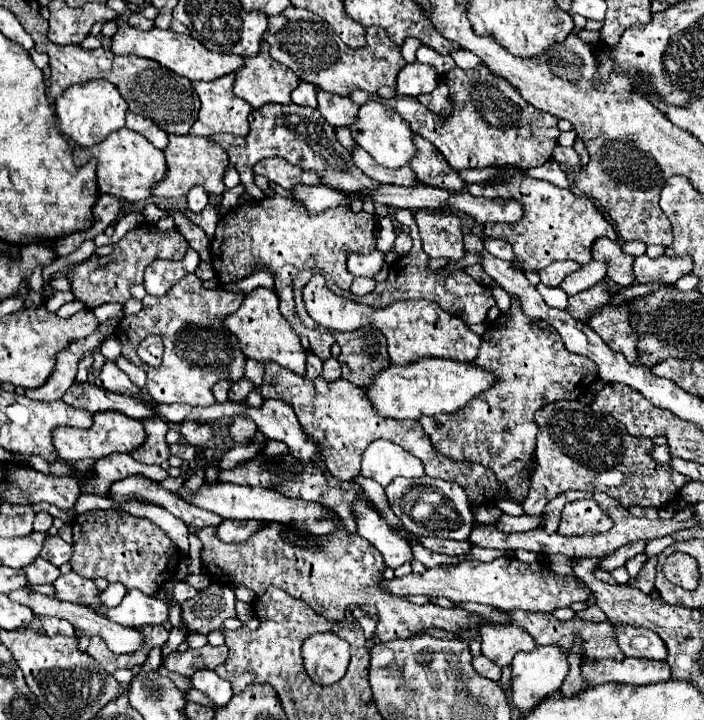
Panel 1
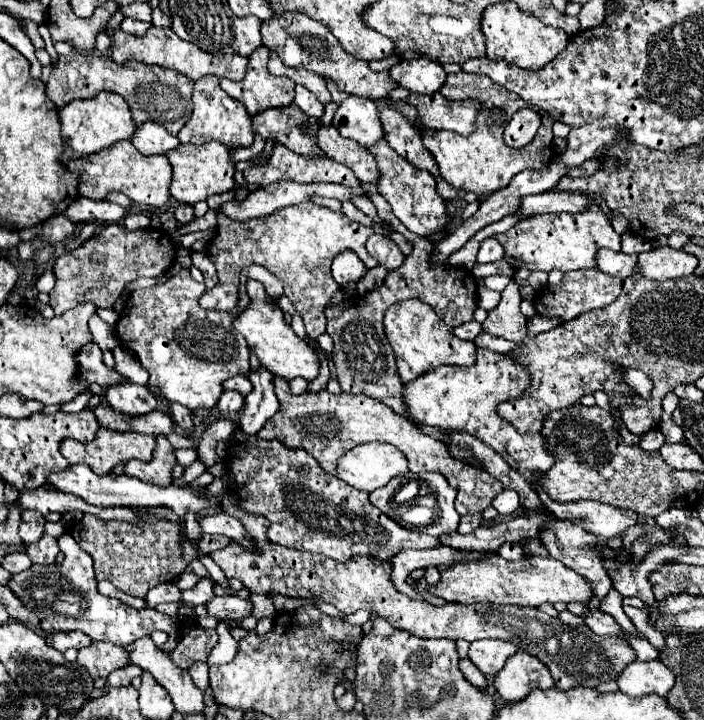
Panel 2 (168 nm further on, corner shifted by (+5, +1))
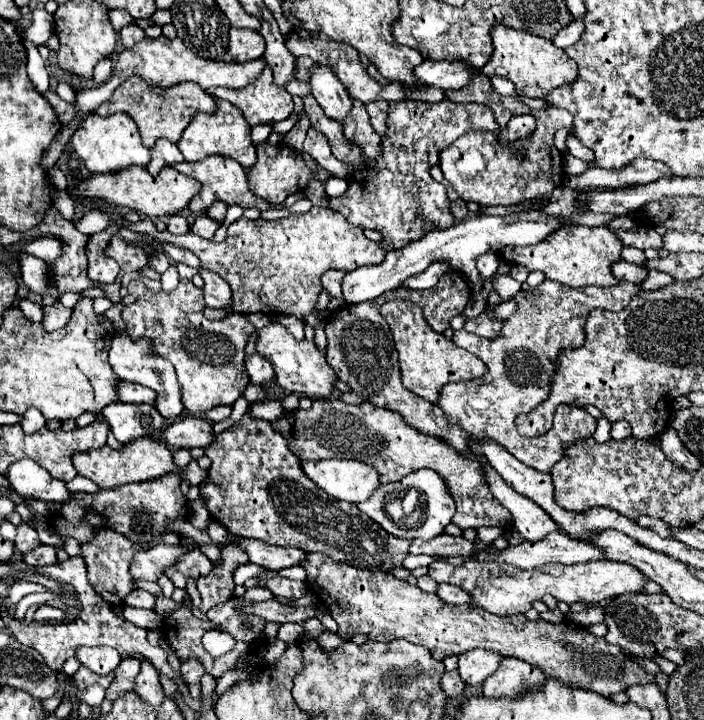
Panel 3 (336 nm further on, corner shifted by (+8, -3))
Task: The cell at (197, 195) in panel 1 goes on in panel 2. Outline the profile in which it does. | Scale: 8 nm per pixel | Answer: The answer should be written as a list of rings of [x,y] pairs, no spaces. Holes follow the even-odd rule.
[[[179,204],[179,208],[173,212],[173,216],[175,216],[175,220],[179,222],[179,224],[187,224],[187,222],[191,222],[195,216],[193,216],[193,206],[189,206],[189,204]]]

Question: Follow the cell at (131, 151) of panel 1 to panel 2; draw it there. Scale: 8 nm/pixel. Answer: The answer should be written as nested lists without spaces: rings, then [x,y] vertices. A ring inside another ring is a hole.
[[[131,142],[115,144],[115,148],[107,148],[107,152],[97,152],[95,156],[85,156],[89,164],[99,168],[95,174],[85,172],[85,180],[79,180],[79,194],[89,200],[105,200],[109,192],[123,192],[135,204],[145,204],[153,208],[161,208],[169,202],[169,186],[171,186],[171,164],[167,156],[143,156]]]

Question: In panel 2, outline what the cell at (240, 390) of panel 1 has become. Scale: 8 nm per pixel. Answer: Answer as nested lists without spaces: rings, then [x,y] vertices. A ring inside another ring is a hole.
[[[227,390],[217,402],[217,410],[221,414],[233,414],[233,412],[239,412],[243,408],[243,402],[245,402],[245,398],[239,392]]]

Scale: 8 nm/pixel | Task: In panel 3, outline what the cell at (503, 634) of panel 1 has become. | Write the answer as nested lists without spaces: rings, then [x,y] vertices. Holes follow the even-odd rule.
[[[474,648],[458,656],[458,672],[468,686],[476,686],[476,684],[482,684],[490,674],[494,674],[500,662],[502,662],[500,654]]]

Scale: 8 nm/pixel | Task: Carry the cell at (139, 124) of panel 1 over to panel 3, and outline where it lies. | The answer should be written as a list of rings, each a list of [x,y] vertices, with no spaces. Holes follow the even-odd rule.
[[[164,138],[156,140],[156,144],[152,146],[150,154],[152,154],[152,160],[150,160],[150,164],[148,164],[146,170],[148,170],[152,176],[156,176],[156,174],[160,172],[160,168],[172,166],[174,162],[182,162],[182,160],[184,160],[184,156],[180,154],[178,146],[172,144],[172,142],[168,142],[168,140],[164,140]]]

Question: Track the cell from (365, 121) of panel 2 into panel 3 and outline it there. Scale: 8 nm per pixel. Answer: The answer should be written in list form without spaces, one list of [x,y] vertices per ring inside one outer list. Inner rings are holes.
[[[314,66],[310,88],[328,118],[336,122],[344,122],[348,118],[348,112],[352,110],[352,98],[344,84],[340,84],[340,80],[330,72],[330,68]]]

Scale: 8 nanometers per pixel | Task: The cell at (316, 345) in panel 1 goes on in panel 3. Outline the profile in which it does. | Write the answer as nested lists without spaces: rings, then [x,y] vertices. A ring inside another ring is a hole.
[[[312,206],[312,210],[306,214],[294,214],[294,216],[280,218],[280,220],[248,220],[242,216],[240,220],[236,220],[228,226],[226,240],[220,244],[204,240],[192,232],[186,232],[182,236],[174,236],[168,230],[158,232],[154,222],[150,222],[148,218],[138,220],[136,224],[128,224],[128,228],[134,232],[150,234],[160,242],[172,242],[176,246],[192,250],[200,258],[204,268],[216,272],[222,280],[226,280],[230,284],[232,312],[204,308],[204,316],[208,316],[208,320],[222,320],[224,316],[230,316],[234,312],[238,312],[238,314],[264,312],[264,314],[292,314],[304,322],[304,318],[316,308],[316,302],[318,302],[318,296],[322,290],[320,278],[326,270],[340,268],[340,270],[350,272],[360,266],[376,266],[376,264],[382,264],[382,260],[386,256],[386,252],[376,242],[372,242],[364,236],[362,228],[352,226],[340,212],[336,212],[332,208],[318,208],[318,206]]]

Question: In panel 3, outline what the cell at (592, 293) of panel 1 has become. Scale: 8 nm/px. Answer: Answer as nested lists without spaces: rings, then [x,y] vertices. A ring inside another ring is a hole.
[[[544,280],[540,286],[522,290],[514,296],[518,302],[516,314],[512,314],[498,338],[486,340],[472,336],[472,354],[486,364],[486,374],[472,382],[452,382],[440,390],[436,406],[442,408],[448,422],[460,426],[470,436],[484,436],[504,446],[526,466],[538,472],[550,472],[562,458],[568,444],[578,438],[588,438],[596,430],[596,420],[584,410],[574,406],[558,406],[554,416],[554,428],[538,438],[524,438],[518,434],[514,418],[536,408],[548,398],[550,378],[554,374],[554,360],[562,348],[576,348],[584,344],[584,324],[592,310],[620,312],[628,306],[638,286],[630,282],[618,282],[612,288],[568,288],[554,280]]]

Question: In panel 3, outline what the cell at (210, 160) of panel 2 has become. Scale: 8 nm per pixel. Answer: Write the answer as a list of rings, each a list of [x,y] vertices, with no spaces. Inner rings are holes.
[[[208,156],[204,160],[198,160],[196,164],[188,164],[188,162],[174,164],[174,168],[202,184],[200,192],[196,196],[192,196],[192,200],[188,204],[188,208],[194,212],[194,216],[200,216],[206,208],[210,208],[210,204],[214,200],[224,200],[226,204],[238,204],[242,208],[258,208],[258,210],[270,208],[270,204],[266,200],[260,200],[250,192],[246,172],[244,172],[244,168],[240,168],[240,164],[236,164],[236,160],[224,160],[224,156]]]

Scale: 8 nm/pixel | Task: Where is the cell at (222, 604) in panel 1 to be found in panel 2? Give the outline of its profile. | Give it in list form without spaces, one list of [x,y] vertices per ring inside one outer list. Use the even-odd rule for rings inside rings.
[[[215,596],[211,602],[207,602],[207,610],[217,620],[223,620],[223,618],[239,620],[239,618],[251,616],[253,604],[237,596]]]

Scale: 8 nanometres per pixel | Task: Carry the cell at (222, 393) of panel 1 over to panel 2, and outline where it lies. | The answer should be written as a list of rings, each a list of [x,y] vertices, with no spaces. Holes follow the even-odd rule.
[[[235,376],[225,382],[225,390],[237,390],[239,394],[247,396],[251,392],[251,382],[247,376]]]

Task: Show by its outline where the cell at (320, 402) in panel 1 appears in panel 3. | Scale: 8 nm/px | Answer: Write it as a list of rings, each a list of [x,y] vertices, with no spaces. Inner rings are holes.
[[[324,398],[324,404],[322,400],[318,400],[316,406],[312,406],[304,414],[302,410],[284,412],[284,416],[272,422],[272,428],[282,432],[282,436],[288,442],[288,448],[300,460],[320,462],[328,458],[354,458],[354,460],[374,466],[382,476],[382,484],[398,482],[408,472],[414,472],[418,468],[436,470],[446,480],[454,496],[456,514],[452,522],[462,530],[510,520],[510,512],[488,490],[488,484],[482,476],[482,468],[478,462],[458,456],[442,440],[424,436],[422,432],[404,424],[404,420],[400,420],[400,416],[392,410],[378,408],[368,402],[362,402],[362,404],[342,404],[340,402],[340,408],[336,408],[334,404],[336,402]]]

